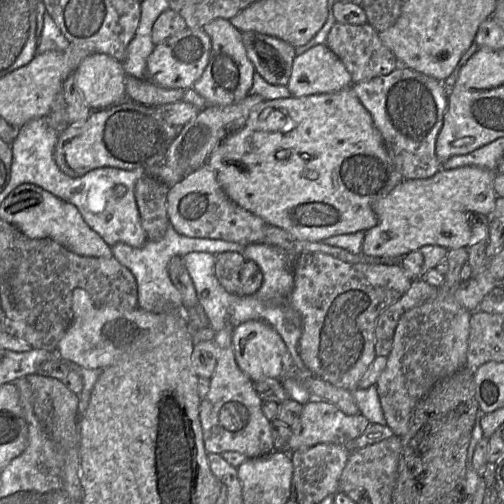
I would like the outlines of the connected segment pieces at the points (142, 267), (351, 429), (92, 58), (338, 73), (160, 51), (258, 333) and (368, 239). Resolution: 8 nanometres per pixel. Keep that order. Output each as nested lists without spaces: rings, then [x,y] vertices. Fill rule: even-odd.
[[[169,225],[164,236],[159,240],[147,240],[139,248],[131,247],[124,243],[117,243],[111,247],[113,258],[128,268],[137,282],[138,308],[145,311],[161,314],[166,312],[181,311],[182,300],[179,291],[172,283],[168,265],[171,258],[183,257],[192,252],[204,252],[217,255],[222,252],[238,252],[241,254],[244,247],[236,242],[229,242],[219,239],[191,238],[181,235]]]
[[[312,398],[302,406],[297,423],[291,428],[292,434],[286,451],[291,453],[317,444],[350,445],[352,441],[363,434],[369,421],[360,413],[346,415],[334,404]]]
[[[92,53],[72,73],[92,110],[105,109],[126,99],[126,74],[121,62],[104,53]]]
[[[315,45],[293,61],[287,88],[292,97],[333,93],[353,85],[342,61],[326,45]]]
[[[186,28],[155,45],[147,59],[146,78],[166,89],[191,89],[202,76],[209,61],[210,51],[211,39],[202,28]]]
[[[249,320],[236,326],[232,333],[232,347],[237,365],[253,382],[264,378],[281,381],[287,377],[297,378],[301,383],[304,380],[281,336],[263,321]]]
[[[476,166],[441,170],[430,178],[403,180],[373,205],[378,223],[365,231],[361,253],[374,257],[402,258],[426,245],[448,250],[467,248],[473,232],[471,216],[488,216],[495,208],[494,180],[498,172]]]

